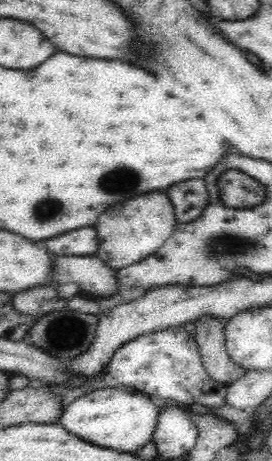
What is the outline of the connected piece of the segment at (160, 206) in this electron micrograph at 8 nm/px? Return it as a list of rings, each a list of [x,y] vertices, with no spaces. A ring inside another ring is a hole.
[[[165,191],[141,194],[137,198],[115,204],[103,212],[95,224],[98,247],[96,255],[112,269],[120,269],[155,254],[179,224],[174,206]]]

